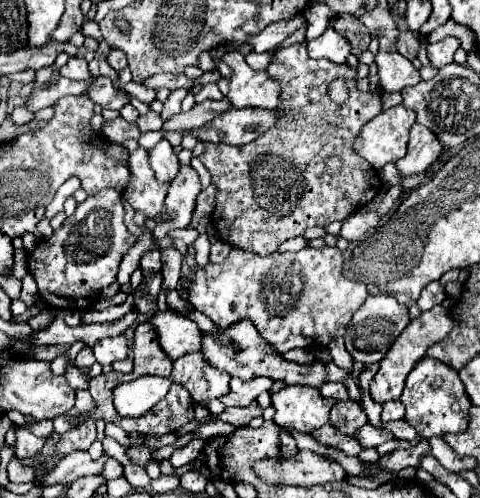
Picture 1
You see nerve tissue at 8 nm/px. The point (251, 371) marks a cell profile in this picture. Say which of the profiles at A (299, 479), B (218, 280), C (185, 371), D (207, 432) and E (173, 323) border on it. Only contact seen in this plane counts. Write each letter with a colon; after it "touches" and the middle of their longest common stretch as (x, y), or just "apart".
A: apart
B: touches (257, 329)
C: touches (213, 365)
D: apart
E: touches (200, 341)

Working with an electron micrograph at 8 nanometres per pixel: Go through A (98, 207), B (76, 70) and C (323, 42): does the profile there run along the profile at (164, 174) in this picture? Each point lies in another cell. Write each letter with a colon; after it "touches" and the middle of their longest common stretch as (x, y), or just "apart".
A: apart
B: apart
C: apart

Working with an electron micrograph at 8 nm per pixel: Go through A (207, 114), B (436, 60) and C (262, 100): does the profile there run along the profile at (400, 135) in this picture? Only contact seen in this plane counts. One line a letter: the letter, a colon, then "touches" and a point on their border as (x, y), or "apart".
A: apart
B: apart
C: apart

